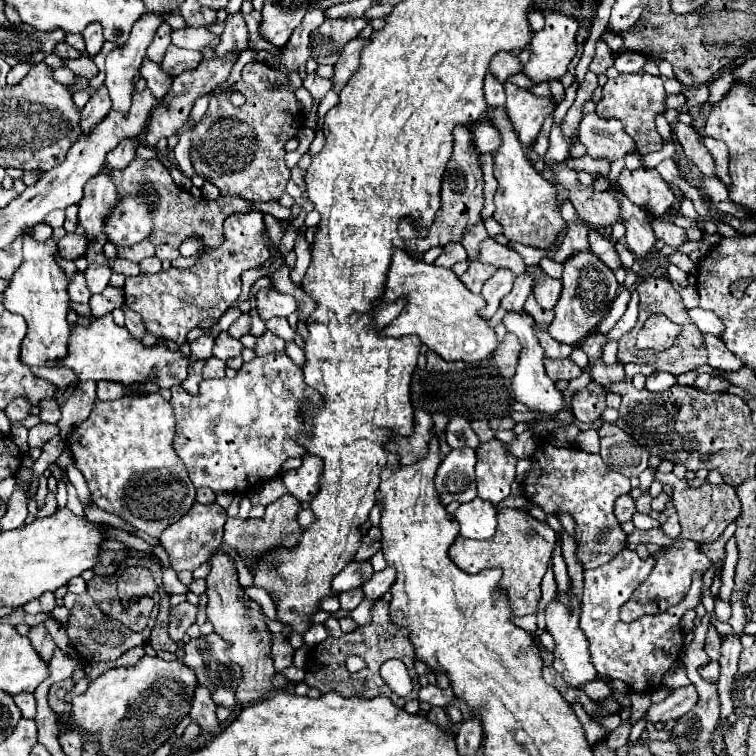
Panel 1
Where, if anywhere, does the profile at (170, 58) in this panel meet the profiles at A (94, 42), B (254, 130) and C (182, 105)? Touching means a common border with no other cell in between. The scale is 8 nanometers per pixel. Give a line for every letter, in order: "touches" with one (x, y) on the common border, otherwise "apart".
A: apart
B: apart
C: touches (188, 70)

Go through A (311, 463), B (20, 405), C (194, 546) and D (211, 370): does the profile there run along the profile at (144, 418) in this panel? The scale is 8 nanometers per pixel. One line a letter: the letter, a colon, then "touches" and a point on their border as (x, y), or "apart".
A: apart
B: apart
C: touches (178, 519)
D: apart

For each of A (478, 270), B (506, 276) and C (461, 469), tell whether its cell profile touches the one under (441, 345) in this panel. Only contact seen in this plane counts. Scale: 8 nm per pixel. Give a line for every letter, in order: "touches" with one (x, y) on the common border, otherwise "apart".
A: touches (468, 288)
B: touches (483, 308)
C: apart

